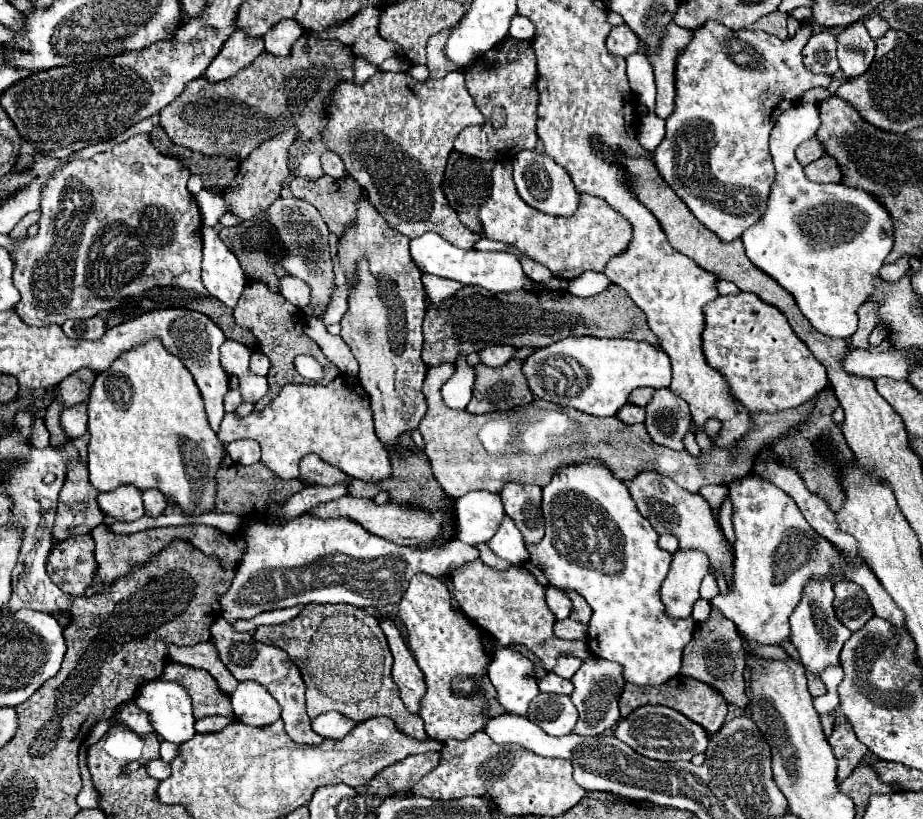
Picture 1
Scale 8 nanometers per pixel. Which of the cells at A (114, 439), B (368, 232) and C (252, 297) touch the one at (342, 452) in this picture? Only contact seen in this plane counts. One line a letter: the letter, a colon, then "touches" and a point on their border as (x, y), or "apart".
A: touches (219, 439)
B: touches (372, 412)
C: touches (298, 383)

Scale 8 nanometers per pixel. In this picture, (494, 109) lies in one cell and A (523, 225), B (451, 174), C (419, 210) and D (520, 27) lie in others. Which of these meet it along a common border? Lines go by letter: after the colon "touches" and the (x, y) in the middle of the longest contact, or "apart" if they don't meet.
A: touches (503, 160)
B: touches (473, 157)
C: touches (475, 107)
D: touches (520, 39)

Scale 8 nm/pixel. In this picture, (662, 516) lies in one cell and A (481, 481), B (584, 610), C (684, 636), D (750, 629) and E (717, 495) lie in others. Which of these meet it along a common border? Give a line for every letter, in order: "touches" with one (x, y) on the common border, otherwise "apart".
A: touches (663, 475)
B: apart
C: touches (639, 511)
D: touches (733, 563)
E: touches (705, 499)

